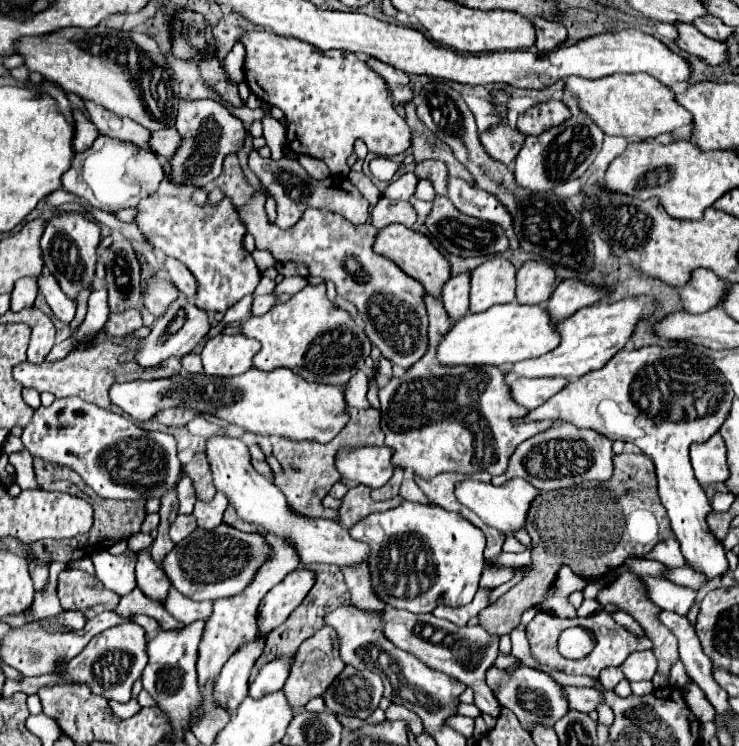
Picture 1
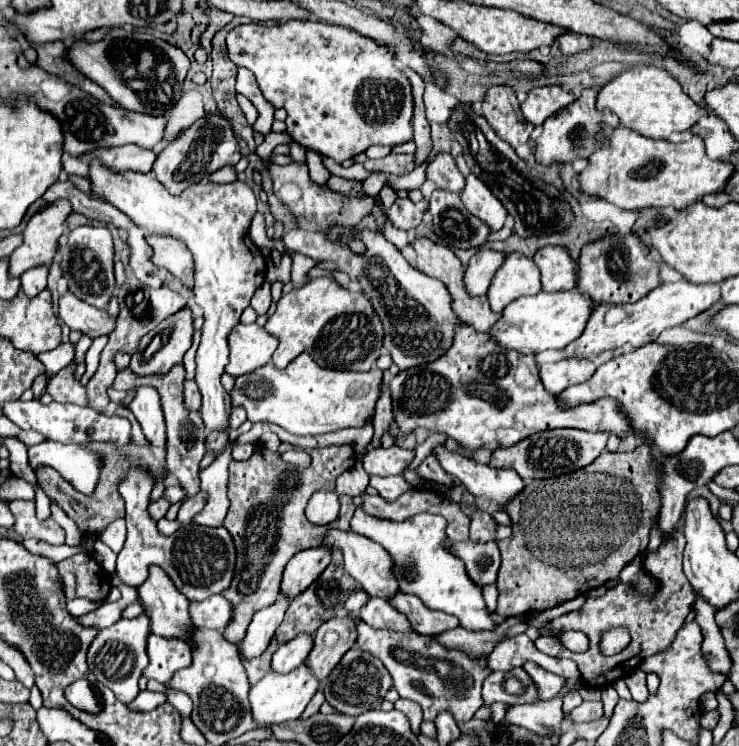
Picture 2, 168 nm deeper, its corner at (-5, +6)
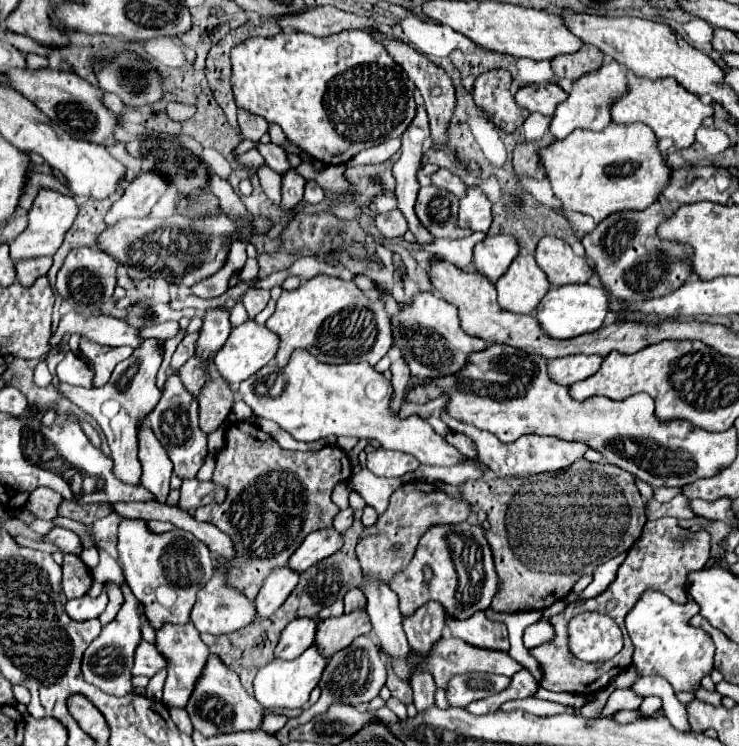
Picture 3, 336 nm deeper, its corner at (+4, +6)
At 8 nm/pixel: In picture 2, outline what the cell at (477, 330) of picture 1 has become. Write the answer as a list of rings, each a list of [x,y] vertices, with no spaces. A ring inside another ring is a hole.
[[[577,289],[559,291],[559,293],[537,293],[533,297],[521,297],[505,307],[501,321],[493,325],[489,335],[499,345],[507,349],[517,349],[521,353],[539,353],[545,349],[565,349],[571,341],[581,337],[595,303],[589,295],[579,293]]]

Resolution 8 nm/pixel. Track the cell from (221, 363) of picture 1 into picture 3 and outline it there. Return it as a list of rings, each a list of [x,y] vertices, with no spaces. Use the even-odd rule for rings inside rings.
[[[250,319],[250,321],[242,323],[240,327],[232,329],[228,341],[220,349],[220,353],[216,353],[214,363],[216,363],[220,377],[226,379],[236,389],[240,385],[240,381],[248,379],[252,373],[262,369],[276,355],[276,351],[278,351],[278,335],[272,333],[270,329],[266,329],[264,325],[258,325]]]

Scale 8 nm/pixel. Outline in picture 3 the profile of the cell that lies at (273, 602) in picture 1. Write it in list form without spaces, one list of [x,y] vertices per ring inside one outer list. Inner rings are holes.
[[[322,529],[322,531],[314,531],[306,537],[306,541],[292,553],[288,567],[302,575],[304,571],[308,571],[312,565],[316,565],[320,559],[330,557],[332,553],[336,553],[342,547],[342,537],[336,529]]]

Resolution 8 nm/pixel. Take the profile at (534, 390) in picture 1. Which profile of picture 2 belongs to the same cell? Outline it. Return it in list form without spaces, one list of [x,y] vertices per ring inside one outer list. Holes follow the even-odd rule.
[[[563,359],[557,363],[545,363],[541,365],[541,381],[545,389],[557,395],[571,385],[587,381],[595,373],[595,369],[597,367],[589,359]]]

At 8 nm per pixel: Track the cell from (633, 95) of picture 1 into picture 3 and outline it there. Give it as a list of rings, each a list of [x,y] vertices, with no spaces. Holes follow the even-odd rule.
[[[632,71],[628,73],[628,91],[610,105],[610,115],[614,123],[646,123],[656,137],[670,137],[674,139],[676,149],[686,149],[694,143],[694,133],[700,127],[704,117],[712,115],[712,107],[702,103],[698,95],[688,93],[676,79],[646,79],[636,77]]]

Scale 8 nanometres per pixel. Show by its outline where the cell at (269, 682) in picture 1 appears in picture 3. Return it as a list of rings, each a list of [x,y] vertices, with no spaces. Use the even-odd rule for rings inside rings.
[[[304,617],[292,621],[280,635],[274,655],[278,659],[296,659],[300,653],[304,653],[304,649],[314,645],[314,633],[316,633],[316,619]]]

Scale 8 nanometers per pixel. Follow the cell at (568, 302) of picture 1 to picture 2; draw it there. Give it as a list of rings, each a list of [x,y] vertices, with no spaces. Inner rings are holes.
[[[613,233],[603,239],[591,241],[581,249],[579,257],[579,281],[577,289],[589,293],[595,303],[633,303],[645,297],[649,291],[661,285],[659,263],[649,257],[651,249],[641,245],[639,237],[631,233]],[[617,245],[617,263],[615,263]]]

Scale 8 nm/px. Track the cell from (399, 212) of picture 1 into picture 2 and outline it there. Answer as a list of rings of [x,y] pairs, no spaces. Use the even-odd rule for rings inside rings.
[[[405,197],[405,199],[397,199],[387,209],[387,217],[393,223],[393,227],[403,229],[403,231],[411,231],[411,229],[415,229],[421,223],[423,211]]]

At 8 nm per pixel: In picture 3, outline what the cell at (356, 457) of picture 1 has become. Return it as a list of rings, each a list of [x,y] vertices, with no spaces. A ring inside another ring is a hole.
[[[376,449],[368,453],[366,467],[378,477],[402,477],[408,471],[418,469],[416,457],[400,451],[388,451],[388,449]]]

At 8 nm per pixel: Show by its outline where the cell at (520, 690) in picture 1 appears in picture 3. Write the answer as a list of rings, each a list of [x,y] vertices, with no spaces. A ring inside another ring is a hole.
[[[466,673],[456,675],[446,687],[446,695],[452,707],[466,707],[472,701],[486,699],[504,691],[510,685],[510,677],[500,677],[494,673]]]

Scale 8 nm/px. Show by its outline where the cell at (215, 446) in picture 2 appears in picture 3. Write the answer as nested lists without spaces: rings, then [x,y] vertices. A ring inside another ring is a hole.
[[[214,375],[214,379],[202,387],[198,403],[200,403],[200,429],[204,433],[212,433],[226,421],[234,403],[234,391],[226,381],[222,381],[222,377]]]

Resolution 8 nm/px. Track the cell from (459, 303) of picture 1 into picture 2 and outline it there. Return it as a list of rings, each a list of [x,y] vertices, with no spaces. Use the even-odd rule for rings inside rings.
[[[479,249],[467,267],[465,273],[465,287],[469,289],[469,293],[473,297],[477,295],[485,295],[491,279],[495,277],[497,269],[503,265],[507,253],[499,253],[499,251],[491,251],[491,249]]]

